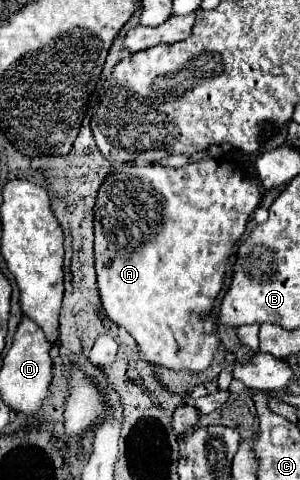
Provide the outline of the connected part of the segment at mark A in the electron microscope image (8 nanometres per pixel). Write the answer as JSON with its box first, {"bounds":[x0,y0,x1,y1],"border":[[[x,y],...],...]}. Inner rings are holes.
{"bounds":[94,158,260,372],"border":[[[222,158],[200,160],[194,164],[182,166],[182,168],[126,166],[124,164],[112,176],[108,176],[108,180],[100,186],[96,208],[94,208],[94,232],[96,232],[94,254],[96,254],[96,274],[98,274],[98,290],[100,290],[102,306],[108,314],[108,318],[112,322],[116,322],[118,326],[126,328],[128,334],[138,342],[138,348],[148,362],[162,366],[162,368],[170,368],[170,370],[194,370],[194,372],[202,372],[212,364],[214,354],[218,352],[218,346],[220,346],[220,338],[216,332],[218,320],[216,320],[216,316],[212,316],[212,312],[214,312],[216,296],[220,294],[220,286],[224,284],[224,276],[226,276],[226,264],[222,264],[222,262],[226,262],[234,254],[236,244],[244,236],[246,220],[256,210],[258,202],[260,202],[260,182],[246,176],[238,166],[234,166],[232,162],[222,160]]]}

